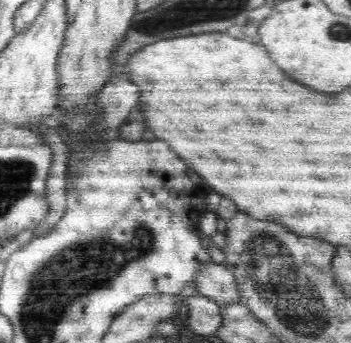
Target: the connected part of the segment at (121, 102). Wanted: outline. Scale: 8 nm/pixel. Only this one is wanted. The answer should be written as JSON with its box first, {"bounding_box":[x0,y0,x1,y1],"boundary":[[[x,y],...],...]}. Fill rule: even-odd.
{"bounding_box":[98,75,140,127],"boundary":[[[114,75],[99,93],[98,104],[102,104],[104,120],[111,127],[118,127],[127,118],[140,97],[138,87],[128,79],[129,75]]]}

